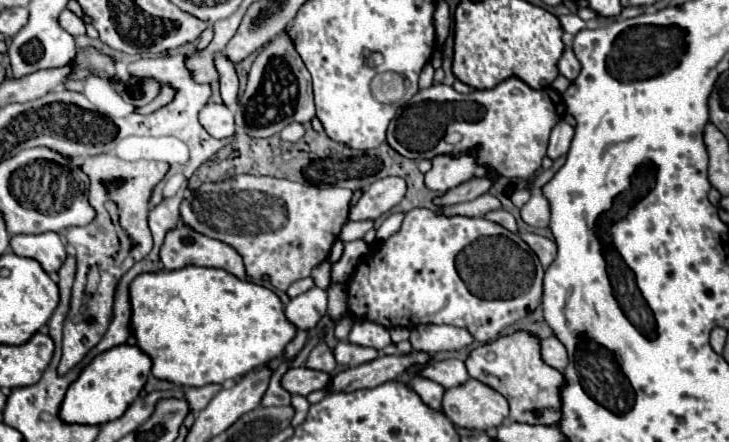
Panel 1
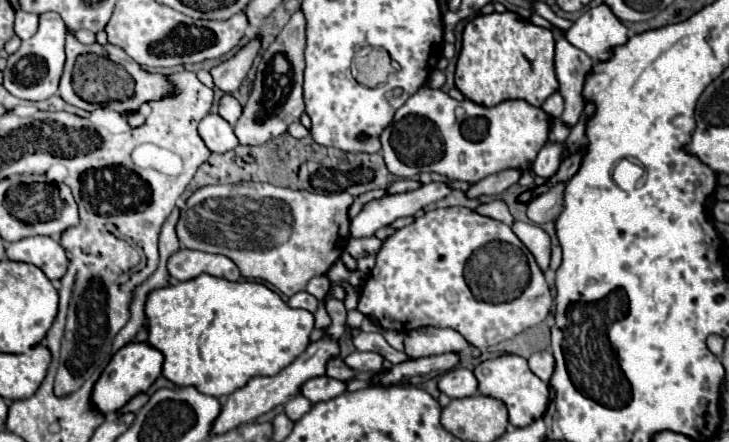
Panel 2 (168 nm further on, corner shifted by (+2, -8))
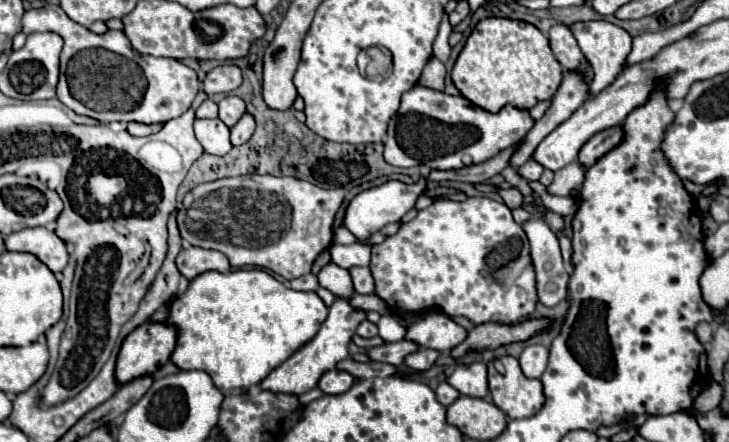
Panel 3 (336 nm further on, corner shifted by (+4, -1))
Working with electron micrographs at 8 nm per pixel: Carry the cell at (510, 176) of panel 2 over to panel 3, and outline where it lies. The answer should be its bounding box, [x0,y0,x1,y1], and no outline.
[511,71,589,167]

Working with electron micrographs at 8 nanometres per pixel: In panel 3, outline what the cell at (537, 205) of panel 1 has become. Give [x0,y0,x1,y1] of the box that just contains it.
[547,161,587,195]

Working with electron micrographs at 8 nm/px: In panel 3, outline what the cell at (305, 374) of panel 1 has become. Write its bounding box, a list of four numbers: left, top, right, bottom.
[319,369,355,395]

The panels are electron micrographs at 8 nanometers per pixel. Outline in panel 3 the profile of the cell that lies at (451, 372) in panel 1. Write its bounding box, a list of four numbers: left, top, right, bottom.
[447,361,489,397]

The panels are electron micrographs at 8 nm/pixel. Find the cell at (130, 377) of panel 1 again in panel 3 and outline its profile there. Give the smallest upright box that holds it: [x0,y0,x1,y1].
[115,321,177,383]

